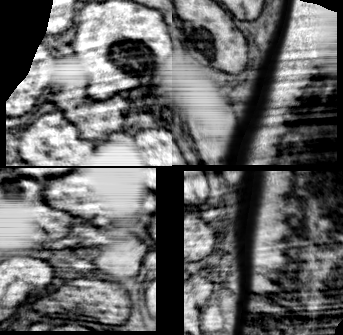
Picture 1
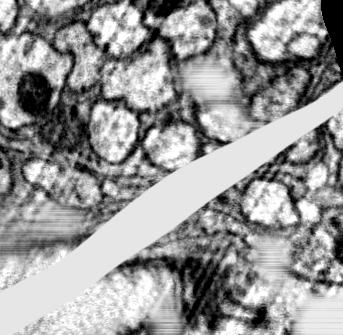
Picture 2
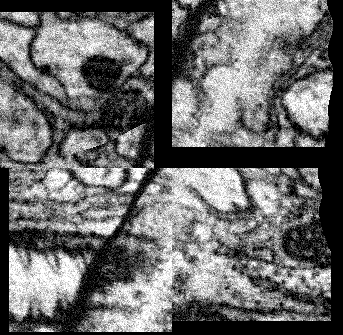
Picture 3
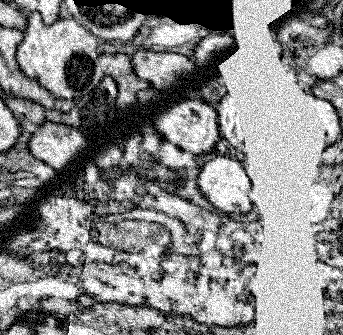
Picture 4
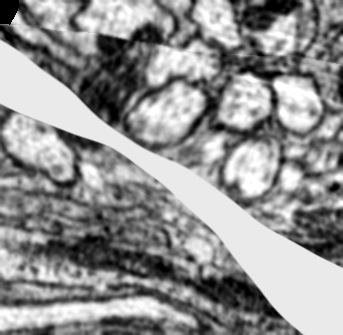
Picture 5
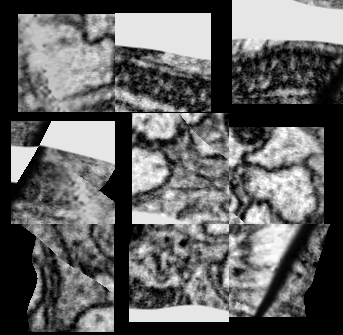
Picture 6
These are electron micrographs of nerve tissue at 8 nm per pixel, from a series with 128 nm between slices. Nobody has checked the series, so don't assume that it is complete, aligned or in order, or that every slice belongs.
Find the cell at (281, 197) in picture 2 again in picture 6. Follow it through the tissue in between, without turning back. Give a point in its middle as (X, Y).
(139, 169)

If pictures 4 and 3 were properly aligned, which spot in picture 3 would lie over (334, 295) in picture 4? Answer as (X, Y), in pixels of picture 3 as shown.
(255, 286)

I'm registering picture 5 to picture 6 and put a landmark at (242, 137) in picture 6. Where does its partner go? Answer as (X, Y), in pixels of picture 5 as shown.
(263, 25)

